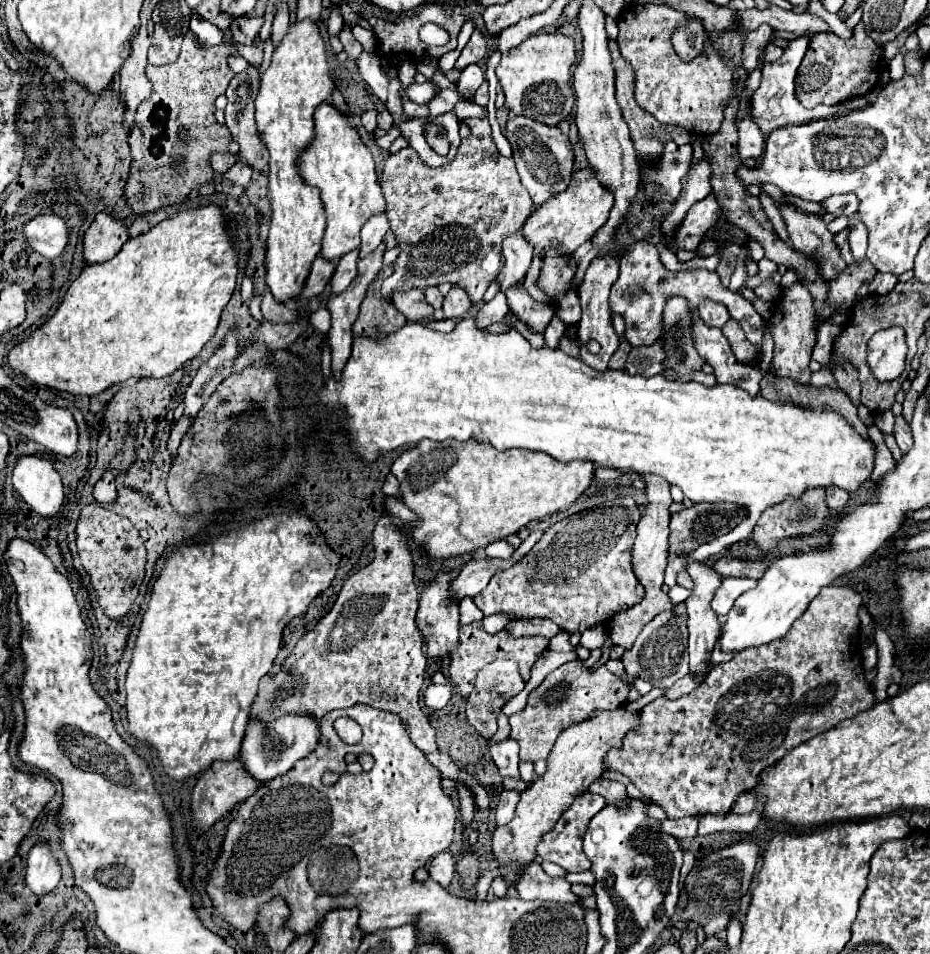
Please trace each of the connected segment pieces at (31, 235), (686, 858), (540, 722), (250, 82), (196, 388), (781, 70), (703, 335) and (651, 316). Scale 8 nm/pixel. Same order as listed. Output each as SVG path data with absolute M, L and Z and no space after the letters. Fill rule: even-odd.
M39 215L23 227L25 239L33 251L41 253L47 259L59 257L69 241L69 229L65 221L57 215Z
M685 851L683 853L683 865L681 867L680 871L680 884L679 887L680 889L684 886L685 884L685 878L687 876L687 873L690 872L691 867L695 865L695 855L691 853L691 851Z
M579 659L569 661L555 669L553 673L547 675L547 679L529 695L529 703L521 713L515 713L509 717L511 723L511 737L519 743L519 759L521 761L537 761L537 759L547 759L555 739L559 737L561 731L567 727L585 721L595 709L619 709L621 705L627 703L629 687L627 683L609 673L603 667L597 671L589 671L583 667Z
M249 65L249 69L245 73L239 73L231 79L229 87L227 87L227 107L225 107L225 125L229 127L229 131L233 133L233 139L239 143L239 153L237 153L237 161L245 161L249 163L255 171L267 171L267 163L269 163L269 151L265 149L265 143L259 139L257 127L255 127L255 97L259 91L259 69L255 65Z
M231 331L225 341L221 343L221 347L215 351L215 355L203 363L191 383L191 387L187 389L187 395L185 395L185 411L183 415L177 419L173 431L171 431L171 437L169 437L169 451L171 451L171 457L175 457L175 451L185 435L185 431L189 429L189 425L193 423L197 411L205 405L207 397L213 393L213 389L231 375L231 365L237 357L237 331Z
M797 37L797 39L789 41L781 59L767 61L763 65L761 85L751 97L751 115L753 115L753 121L757 121L757 125L763 133L771 133L771 131L781 129L785 125L809 123L813 119L823 119L823 117L831 117L833 113L837 113L837 107L827 107L827 105L819 105L815 109L805 109L799 103L799 99L795 97L795 75L797 75L797 67L801 65L801 59L803 59L803 55L809 47L809 41L811 41L811 37Z
M703 321L693 325L693 337L697 351L707 359L707 363L715 369L717 383L731 383L745 389L749 395L759 393L759 381L763 373L747 363L739 363L731 351L729 341L721 333L721 329L705 327Z
M645 241L631 245L629 251L621 257L621 273L619 273L619 279L615 281L615 285L611 289L611 311L623 315L623 319L625 319L625 335L623 337L631 343L631 347L653 345L657 341L657 337L661 335L663 307L671 295L687 297L691 309L695 309L707 297L713 301L725 303L731 319L735 319L743 327L745 337L749 341L753 341L753 345L757 349L761 347L763 319L753 309L751 301L747 301L739 293L733 293L727 287L723 287L719 281L719 275L713 271L707 271L707 269L691 269L691 271L677 271L677 273L667 271L663 267L663 263L659 261L657 249Z

